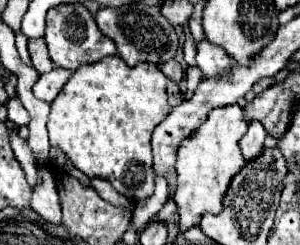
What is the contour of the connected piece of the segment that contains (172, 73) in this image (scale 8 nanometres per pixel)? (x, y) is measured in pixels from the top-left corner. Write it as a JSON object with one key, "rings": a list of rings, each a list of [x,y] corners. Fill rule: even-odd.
{"rings":[[[176,59],[164,63],[164,65],[160,67],[160,71],[162,71],[168,79],[172,79],[172,81],[176,81],[176,83],[180,83],[182,77],[184,77],[184,71],[182,71],[182,67],[180,67],[180,63],[178,63]]]}

